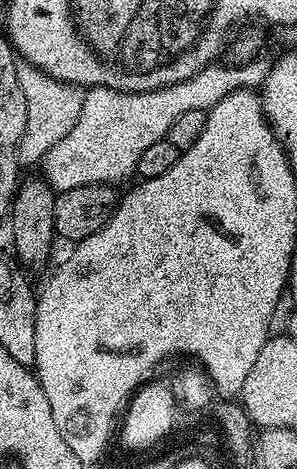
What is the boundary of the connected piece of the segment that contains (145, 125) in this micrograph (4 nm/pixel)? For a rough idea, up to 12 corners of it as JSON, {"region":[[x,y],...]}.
{"region":[[215,63],[148,93],[83,93],[44,155],[61,194],[132,176],[181,111],[258,90],[272,67]]}

